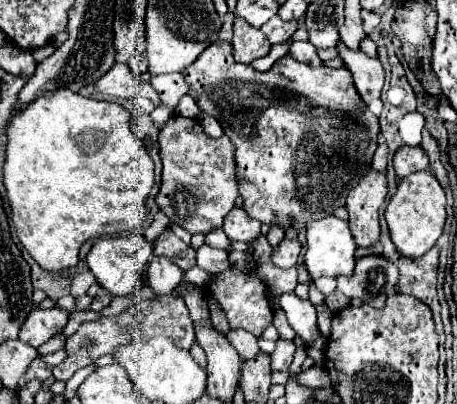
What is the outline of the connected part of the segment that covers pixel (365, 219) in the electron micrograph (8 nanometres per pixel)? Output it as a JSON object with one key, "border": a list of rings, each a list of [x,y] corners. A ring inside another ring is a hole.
{"border":[[[369,170],[347,194],[349,230],[359,248],[369,248],[379,240],[379,206],[387,196],[387,178],[383,172]]]}

